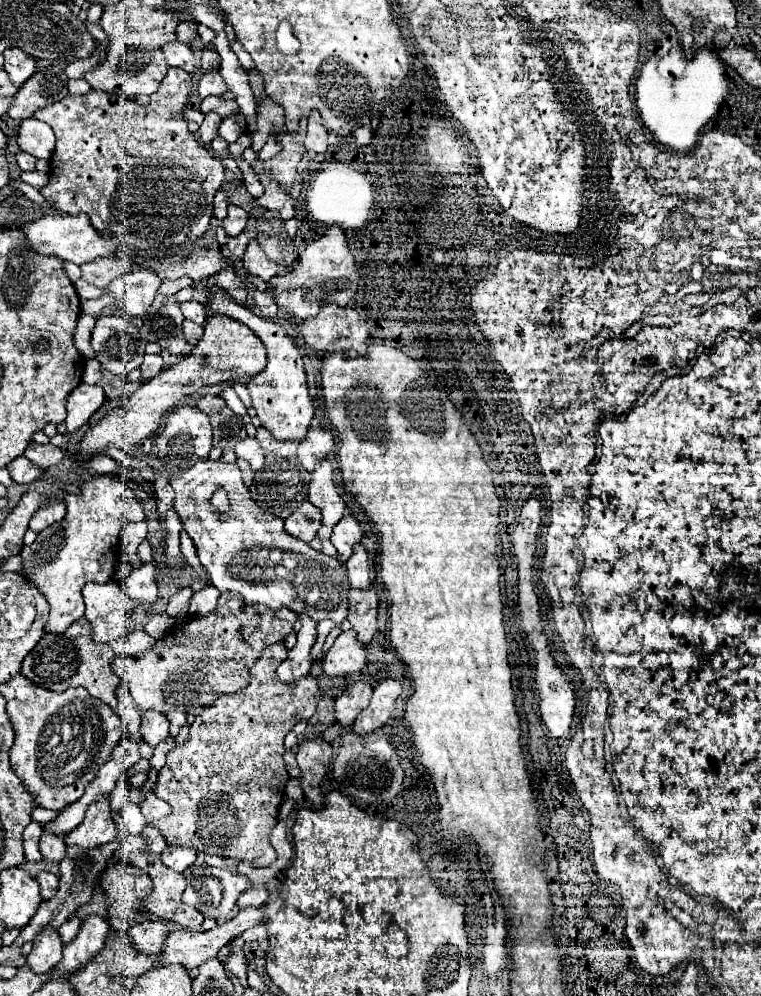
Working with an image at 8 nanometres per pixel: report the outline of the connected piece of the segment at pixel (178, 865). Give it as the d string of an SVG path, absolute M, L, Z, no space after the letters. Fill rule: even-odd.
M166 846L164 852L160 854L164 866L176 870L176 872L184 872L188 866L192 866L196 862L196 850L188 850L188 848L176 848L176 846Z

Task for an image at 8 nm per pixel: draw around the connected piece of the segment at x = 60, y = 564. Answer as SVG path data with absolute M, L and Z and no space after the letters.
M104 474L104 476L92 476L90 480L80 482L80 494L78 496L64 496L66 502L66 516L52 524L50 528L42 530L34 544L24 546L20 556L24 562L24 576L38 586L42 594L46 594L46 600L50 600L50 620L46 624L46 632L62 632L72 622L80 620L84 616L84 600L82 600L82 586L86 582L108 582L114 578L118 562L120 562L120 534L124 524L128 522L140 522L144 520L142 504L136 500L134 490L126 488L124 482L118 478Z

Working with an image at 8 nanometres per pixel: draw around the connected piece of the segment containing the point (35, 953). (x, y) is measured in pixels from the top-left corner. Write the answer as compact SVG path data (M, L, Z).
M44 926L32 940L32 952L28 954L28 966L34 972L52 970L62 958L62 940L58 930L52 926Z

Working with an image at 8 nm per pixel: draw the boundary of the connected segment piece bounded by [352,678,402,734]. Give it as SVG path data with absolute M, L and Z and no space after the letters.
M382 680L370 698L370 706L358 714L358 718L352 724L352 730L358 734L370 734L378 730L378 726L384 726L384 722L392 716L394 704L398 696L402 694L402 684L398 680Z

